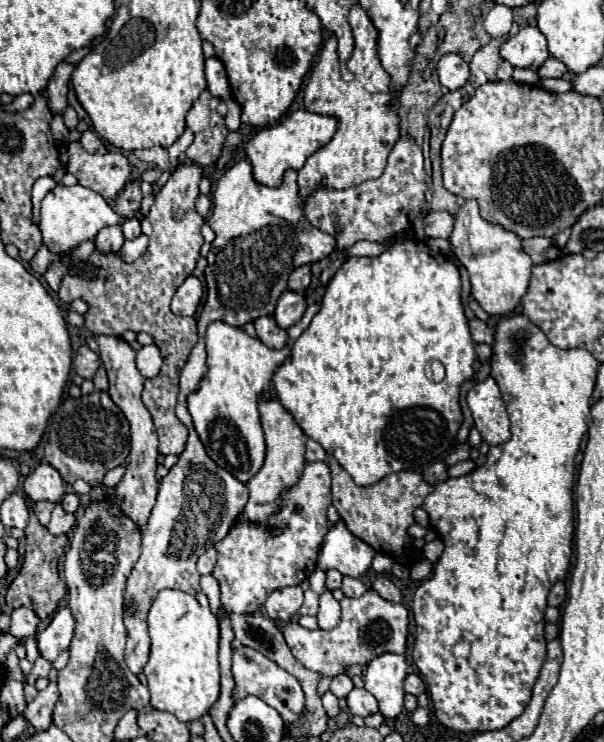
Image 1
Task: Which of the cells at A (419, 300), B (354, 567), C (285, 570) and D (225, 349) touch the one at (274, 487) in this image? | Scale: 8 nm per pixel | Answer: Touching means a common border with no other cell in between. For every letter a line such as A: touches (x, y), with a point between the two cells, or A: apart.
A: touches (290, 414)
B: apart
C: touches (279, 503)
D: touches (263, 438)

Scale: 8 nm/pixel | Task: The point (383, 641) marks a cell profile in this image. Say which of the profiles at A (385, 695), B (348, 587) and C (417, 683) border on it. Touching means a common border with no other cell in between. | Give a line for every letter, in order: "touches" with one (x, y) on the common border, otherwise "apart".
A: touches (381, 654)
B: touches (357, 596)
C: apart

